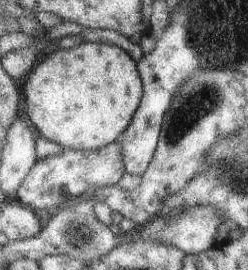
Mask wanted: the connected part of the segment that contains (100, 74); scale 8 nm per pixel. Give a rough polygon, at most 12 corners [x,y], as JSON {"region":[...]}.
{"region":[[117,45],[43,54],[22,114],[64,149],[98,149],[142,93]]}

